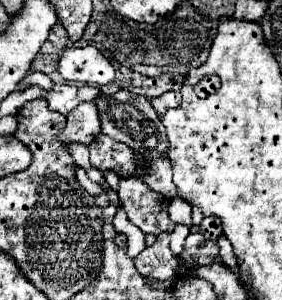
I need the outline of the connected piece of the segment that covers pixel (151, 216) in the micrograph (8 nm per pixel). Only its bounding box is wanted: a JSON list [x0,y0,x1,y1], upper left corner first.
[117,178,175,234]

